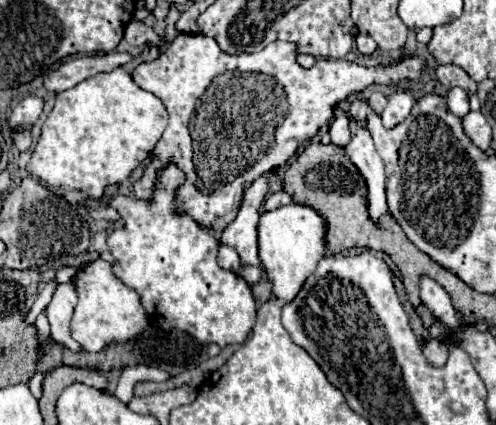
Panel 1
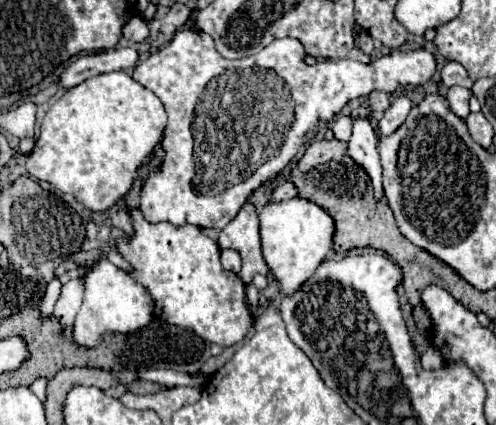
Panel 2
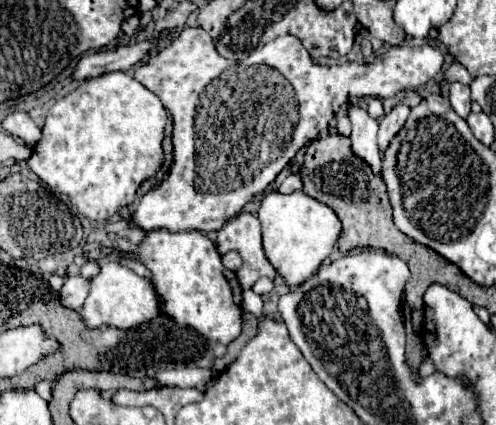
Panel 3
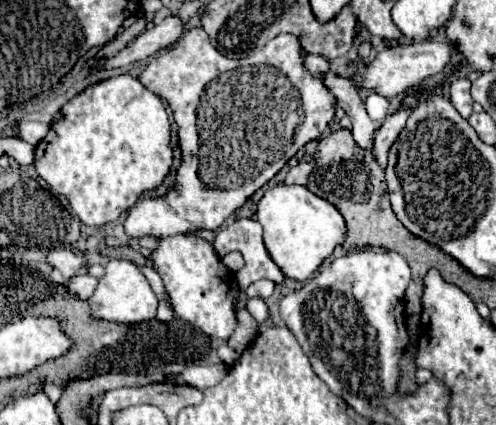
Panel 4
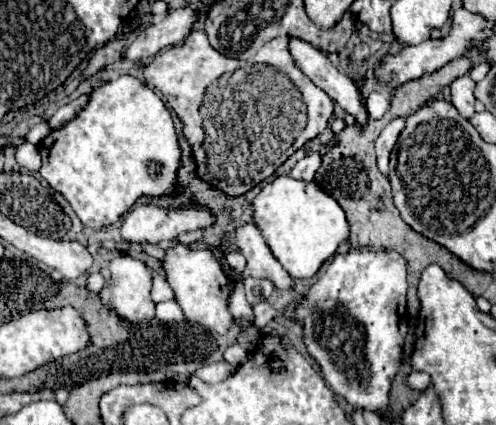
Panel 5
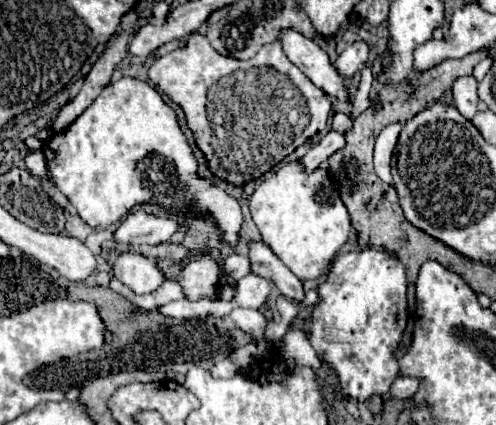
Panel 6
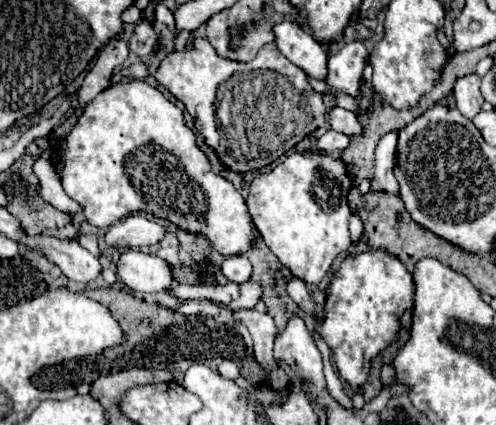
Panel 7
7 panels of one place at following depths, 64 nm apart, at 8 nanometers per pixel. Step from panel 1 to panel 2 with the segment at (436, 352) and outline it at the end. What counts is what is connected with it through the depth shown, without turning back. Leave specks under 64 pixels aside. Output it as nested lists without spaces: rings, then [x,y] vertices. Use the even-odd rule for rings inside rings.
[[[430,344],[430,348],[422,354],[422,360],[424,360],[422,366],[426,370],[436,370],[436,368],[440,368],[444,364],[444,356],[440,354],[440,350],[434,344]]]

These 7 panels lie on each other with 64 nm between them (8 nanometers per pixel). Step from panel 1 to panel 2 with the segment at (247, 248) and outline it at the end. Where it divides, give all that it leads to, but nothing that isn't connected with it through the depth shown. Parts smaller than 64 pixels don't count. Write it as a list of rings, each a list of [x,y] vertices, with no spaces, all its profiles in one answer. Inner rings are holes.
[[[246,202],[238,216],[220,232],[220,248],[234,248],[242,256],[240,278],[244,284],[250,284],[254,274],[268,274],[268,266],[260,254],[260,236],[258,236],[258,214],[252,202]]]

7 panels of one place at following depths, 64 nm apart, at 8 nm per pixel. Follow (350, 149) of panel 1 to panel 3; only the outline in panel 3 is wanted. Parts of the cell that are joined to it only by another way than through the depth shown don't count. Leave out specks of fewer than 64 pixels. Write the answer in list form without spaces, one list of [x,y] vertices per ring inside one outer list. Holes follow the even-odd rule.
[[[350,106],[348,108],[348,118],[352,122],[352,152],[364,160],[376,176],[380,176],[380,150],[376,144],[378,136],[378,122],[368,116],[366,110],[360,106]]]

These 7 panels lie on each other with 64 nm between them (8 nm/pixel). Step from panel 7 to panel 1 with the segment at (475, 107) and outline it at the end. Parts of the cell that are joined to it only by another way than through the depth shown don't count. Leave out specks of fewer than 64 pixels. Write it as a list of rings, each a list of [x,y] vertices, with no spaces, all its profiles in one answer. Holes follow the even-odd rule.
[[[452,88],[446,96],[448,100],[448,108],[452,114],[456,116],[466,116],[470,112],[470,106],[468,106],[468,94],[462,90],[462,88]]]

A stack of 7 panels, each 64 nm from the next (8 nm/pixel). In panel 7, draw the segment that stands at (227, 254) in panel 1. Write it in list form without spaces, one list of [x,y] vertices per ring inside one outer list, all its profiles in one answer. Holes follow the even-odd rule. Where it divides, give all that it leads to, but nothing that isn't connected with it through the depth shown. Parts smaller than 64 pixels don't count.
[[[236,254],[236,256],[228,256],[224,262],[222,262],[222,274],[232,280],[232,282],[244,282],[250,278],[252,274],[252,266],[248,262],[246,256],[242,254]]]

